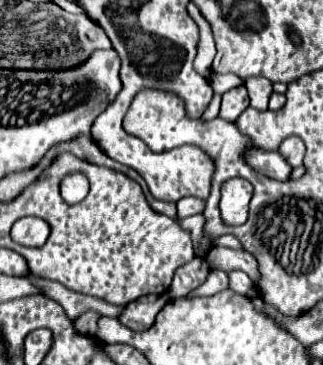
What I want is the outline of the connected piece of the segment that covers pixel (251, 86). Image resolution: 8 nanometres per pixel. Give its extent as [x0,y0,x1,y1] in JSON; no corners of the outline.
[245,77,273,110]

